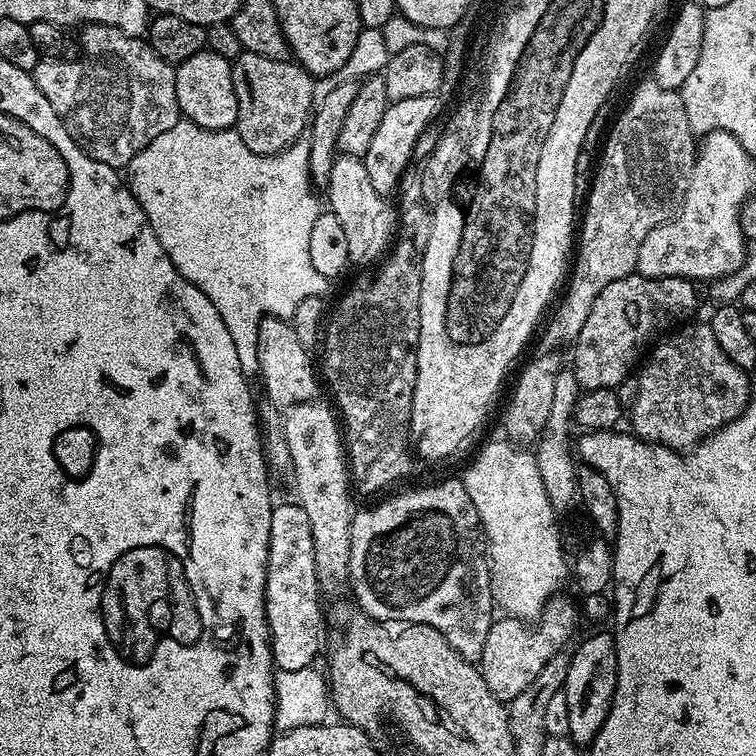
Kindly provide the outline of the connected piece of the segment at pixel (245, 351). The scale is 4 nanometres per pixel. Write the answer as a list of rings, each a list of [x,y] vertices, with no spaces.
[[[182,118],[177,124],[170,126],[170,130],[166,130],[166,134],[158,134],[158,138],[154,138],[154,142],[150,142],[150,146],[143,148],[126,165],[126,183],[131,188],[136,201],[142,206],[154,234],[158,234],[158,242],[162,242],[162,250],[166,250],[170,262],[174,262],[178,274],[182,274],[182,278],[186,278],[186,282],[198,286],[198,290],[202,290],[202,294],[206,294],[206,298],[210,298],[210,302],[214,302],[214,310],[218,310],[218,314],[222,314],[222,322],[226,322],[226,330],[230,330],[230,338],[234,338],[234,351],[238,354],[238,362],[242,365],[245,376],[249,378],[255,377],[260,370],[258,366],[258,330],[264,317],[291,318],[294,310],[298,310],[302,298],[324,296],[327,288],[330,288],[330,281],[322,274],[318,274],[318,270],[314,270],[314,266],[310,262],[310,226],[314,226],[318,207],[316,208],[315,194],[317,195],[317,193],[314,191],[312,175],[308,169],[309,158],[310,146],[307,139],[304,138],[295,140],[289,148],[285,148],[277,156],[263,156],[254,154],[254,150],[250,150],[250,146],[246,146],[246,142],[242,142],[240,135],[232,128],[223,128],[215,132],[209,128],[200,128],[192,121]]]

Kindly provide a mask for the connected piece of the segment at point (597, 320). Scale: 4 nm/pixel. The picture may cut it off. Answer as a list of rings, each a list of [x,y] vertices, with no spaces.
[[[633,274],[610,282],[610,286],[594,298],[594,306],[590,306],[590,314],[586,314],[586,326],[582,326],[574,341],[576,353],[571,363],[581,389],[616,388],[628,378],[633,371],[631,368],[635,369],[641,359],[644,343],[651,336],[659,337],[663,328],[671,329],[695,317],[692,315],[696,312],[696,288],[693,281],[680,276],[654,278]]]

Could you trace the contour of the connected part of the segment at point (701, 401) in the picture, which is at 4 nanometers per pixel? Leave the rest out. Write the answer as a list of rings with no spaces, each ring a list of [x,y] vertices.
[[[696,323],[677,327],[669,340],[661,339],[652,357],[643,361],[644,369],[643,364],[639,369],[638,396],[630,409],[631,431],[645,442],[691,450],[722,425],[738,418],[748,405],[749,373],[722,354],[711,323]]]

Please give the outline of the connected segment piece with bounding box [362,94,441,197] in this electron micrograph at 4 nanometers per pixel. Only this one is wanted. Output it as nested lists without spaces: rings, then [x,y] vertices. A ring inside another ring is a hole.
[[[422,94],[422,98],[402,98],[389,103],[382,122],[378,122],[378,131],[370,142],[370,150],[362,157],[366,174],[370,174],[370,183],[378,194],[391,197],[397,191],[401,176],[413,163],[412,151],[420,140],[420,135],[431,126],[440,112],[439,95]]]

